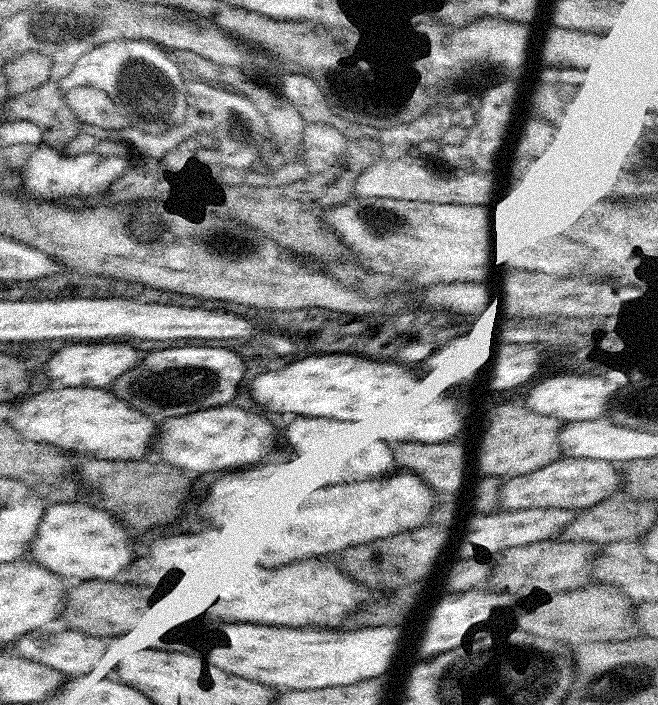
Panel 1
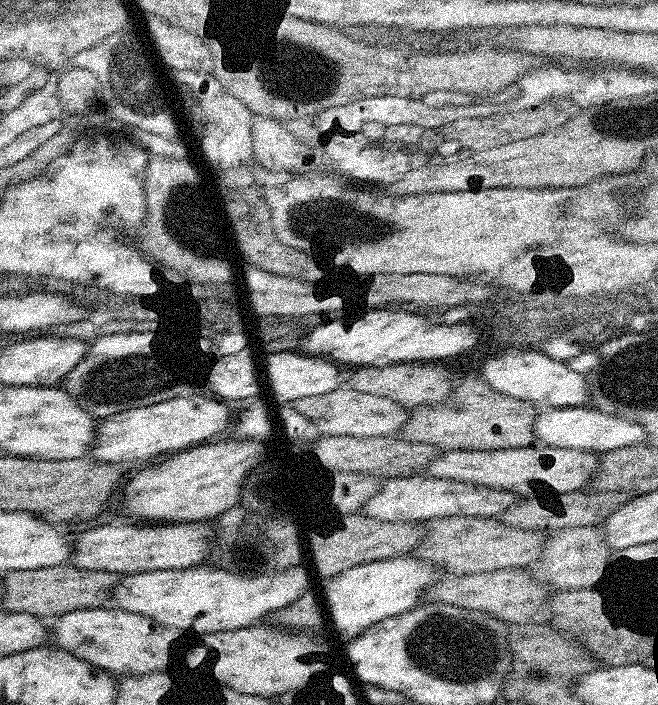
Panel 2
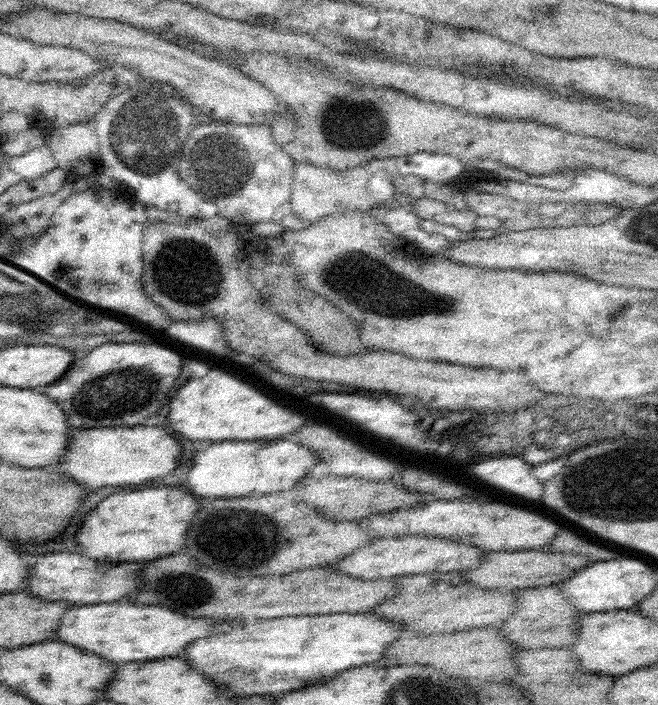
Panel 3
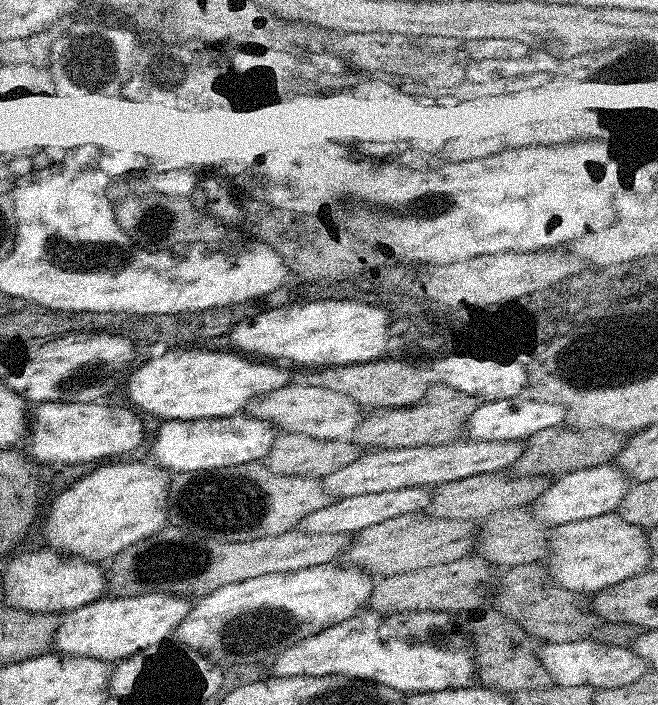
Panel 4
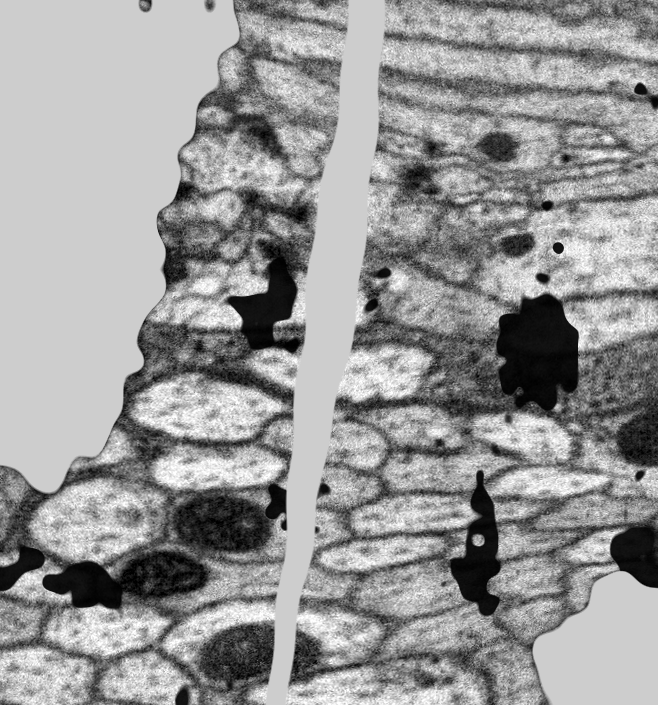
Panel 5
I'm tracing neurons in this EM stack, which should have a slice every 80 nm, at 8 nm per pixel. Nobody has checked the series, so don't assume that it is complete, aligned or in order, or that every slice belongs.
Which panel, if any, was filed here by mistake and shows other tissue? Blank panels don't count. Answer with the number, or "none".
none

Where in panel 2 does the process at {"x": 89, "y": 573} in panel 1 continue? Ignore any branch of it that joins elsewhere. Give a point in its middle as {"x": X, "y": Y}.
{"x": 8, "y": 541}

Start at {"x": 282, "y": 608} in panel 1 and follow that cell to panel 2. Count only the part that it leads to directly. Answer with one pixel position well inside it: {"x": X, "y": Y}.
{"x": 105, "y": 549}

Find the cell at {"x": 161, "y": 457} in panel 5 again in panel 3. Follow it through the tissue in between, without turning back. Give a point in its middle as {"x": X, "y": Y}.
{"x": 234, "y": 470}

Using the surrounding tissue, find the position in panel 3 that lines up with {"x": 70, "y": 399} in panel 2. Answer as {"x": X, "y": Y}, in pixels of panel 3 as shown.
{"x": 64, "y": 407}

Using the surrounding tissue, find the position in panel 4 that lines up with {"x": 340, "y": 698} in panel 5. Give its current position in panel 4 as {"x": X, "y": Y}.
{"x": 321, "y": 662}

